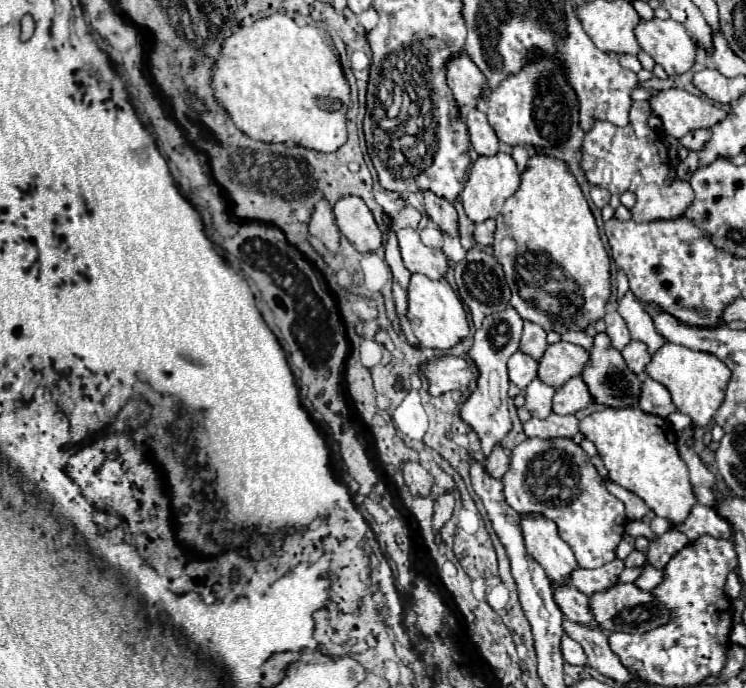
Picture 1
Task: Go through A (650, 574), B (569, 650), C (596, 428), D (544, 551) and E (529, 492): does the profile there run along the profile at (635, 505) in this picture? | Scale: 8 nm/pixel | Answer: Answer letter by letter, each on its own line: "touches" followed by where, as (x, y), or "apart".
A: apart
B: apart
C: touches (631, 492)
D: apart
E: touches (616, 497)

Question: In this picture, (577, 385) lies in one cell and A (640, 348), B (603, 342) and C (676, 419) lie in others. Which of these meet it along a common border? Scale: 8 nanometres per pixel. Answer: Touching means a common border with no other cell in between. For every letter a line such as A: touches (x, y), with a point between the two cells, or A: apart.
A: apart
B: touches (587, 389)
C: apart

